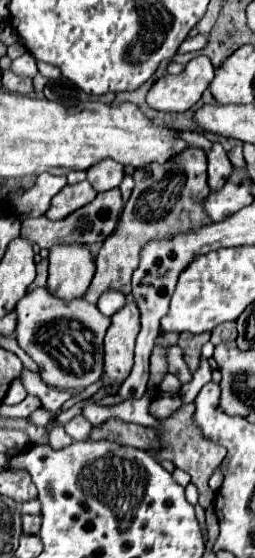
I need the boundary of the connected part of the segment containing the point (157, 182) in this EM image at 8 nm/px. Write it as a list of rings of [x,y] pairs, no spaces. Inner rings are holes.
[[[188,148],[174,154],[166,164],[148,164],[136,168],[134,190],[124,204],[118,228],[108,236],[96,256],[96,274],[84,296],[90,304],[96,304],[100,294],[106,290],[130,292],[130,278],[140,262],[142,248],[152,240],[172,238],[174,234],[194,232],[208,226],[212,220],[202,210],[202,198],[210,192],[206,182],[206,152],[202,148]]]

